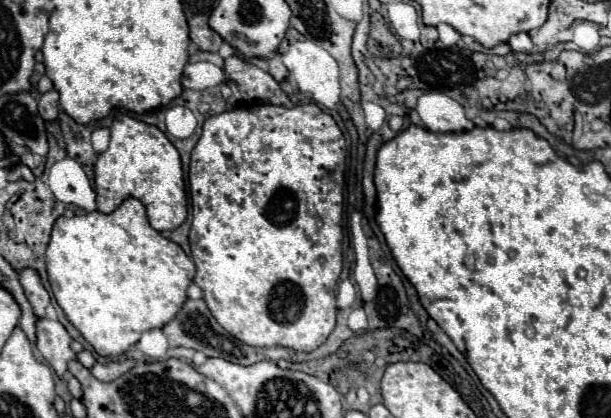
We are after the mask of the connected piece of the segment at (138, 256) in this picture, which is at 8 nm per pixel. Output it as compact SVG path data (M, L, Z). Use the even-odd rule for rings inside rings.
M133 197L125 199L113 213L91 211L85 215L59 217L51 231L45 265L57 305L99 355L121 355L139 341L143 331L161 329L169 323L185 303L187 287L195 277L193 261L177 243L161 237L161 233L149 225L143 203Z

